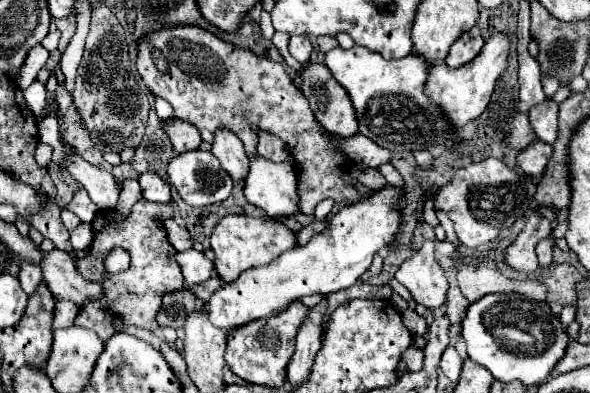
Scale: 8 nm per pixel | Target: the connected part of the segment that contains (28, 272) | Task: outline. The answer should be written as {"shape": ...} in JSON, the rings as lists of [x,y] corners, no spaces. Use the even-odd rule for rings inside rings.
{"shape":[[[24,260],[24,262],[20,263],[18,279],[20,284],[22,284],[22,288],[28,290],[28,294],[34,294],[36,288],[38,288],[38,284],[40,284],[40,280],[42,280],[40,278],[40,268],[32,266],[31,262]]]}

